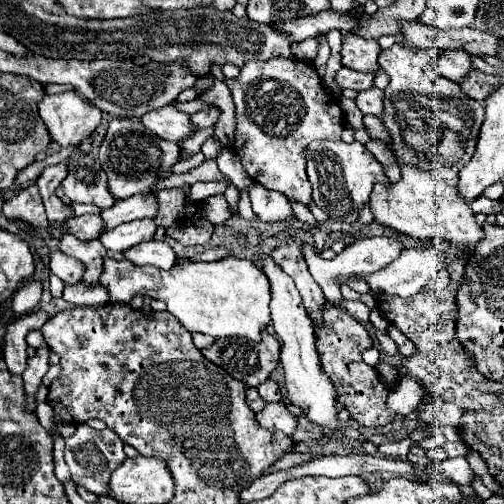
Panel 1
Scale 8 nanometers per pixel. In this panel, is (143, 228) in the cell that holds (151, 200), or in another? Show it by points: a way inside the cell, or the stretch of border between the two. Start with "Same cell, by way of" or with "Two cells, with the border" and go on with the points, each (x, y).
Two cells, with the border (108, 230), (114, 229), (115, 227), (122, 225), (123, 223), (128, 223), (129, 221), (136, 221), (137, 219), (144, 218), (154, 218)

